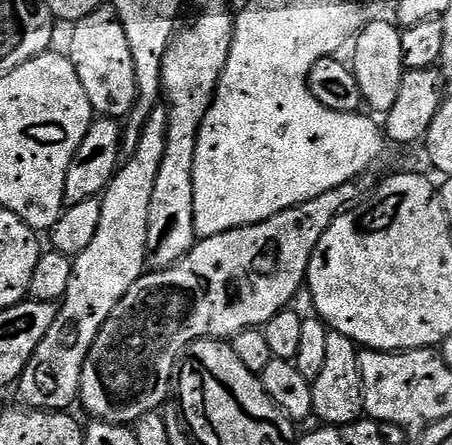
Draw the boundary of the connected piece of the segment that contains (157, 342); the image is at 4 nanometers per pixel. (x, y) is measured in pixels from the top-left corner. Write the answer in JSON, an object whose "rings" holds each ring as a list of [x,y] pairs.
{"rings":[[[364,178],[351,180],[342,186],[334,186],[334,190],[326,190],[326,194],[318,194],[318,198],[314,198],[310,202],[302,202],[290,210],[282,210],[278,214],[274,214],[274,218],[266,218],[257,224],[242,226],[234,230],[226,230],[222,234],[197,239],[195,246],[188,251],[187,256],[183,256],[174,266],[145,271],[144,275],[138,278],[138,282],[134,282],[134,286],[130,286],[130,290],[126,290],[122,302],[118,302],[118,306],[114,306],[114,314],[110,314],[110,318],[106,318],[106,326],[102,326],[102,330],[98,334],[98,338],[94,340],[94,346],[82,366],[82,382],[80,383],[78,400],[81,405],[84,403],[85,410],[92,415],[91,419],[101,424],[135,425],[136,420],[142,418],[142,414],[155,412],[165,403],[163,400],[168,396],[168,387],[171,384],[173,387],[178,365],[184,351],[193,340],[223,340],[228,342],[242,331],[263,329],[264,324],[270,322],[270,318],[274,318],[274,314],[285,311],[291,305],[288,303],[295,298],[296,291],[299,288],[301,291],[305,287],[310,258],[314,254],[314,246],[318,246],[318,238],[322,238],[322,234],[329,228],[330,222],[334,222],[334,218],[338,218],[350,208],[355,208],[369,195],[370,184],[368,188],[366,181],[367,179]]]}

